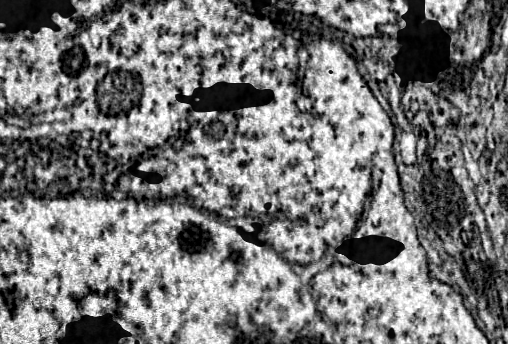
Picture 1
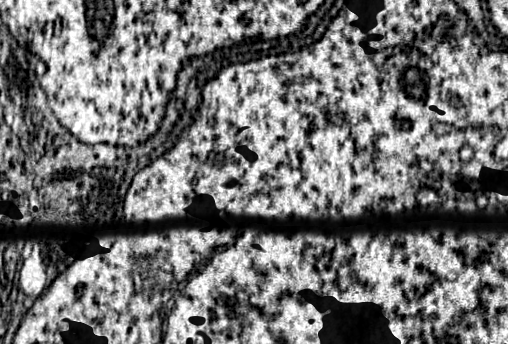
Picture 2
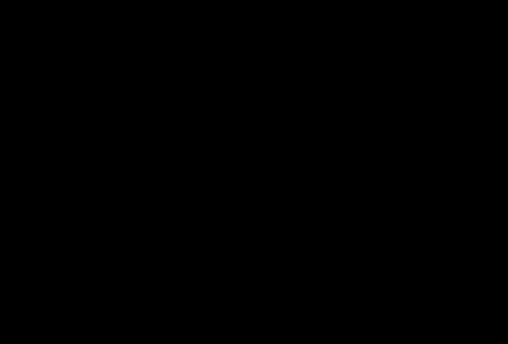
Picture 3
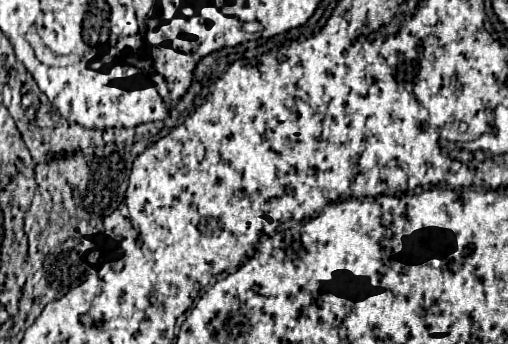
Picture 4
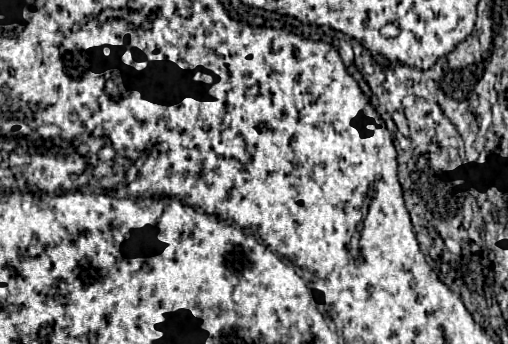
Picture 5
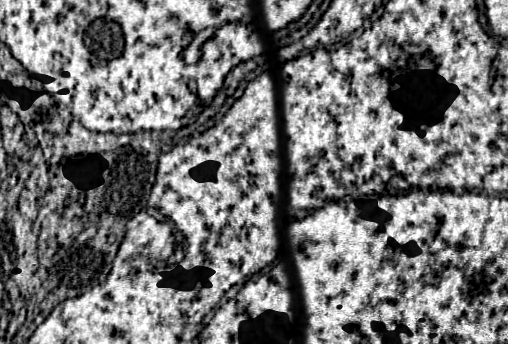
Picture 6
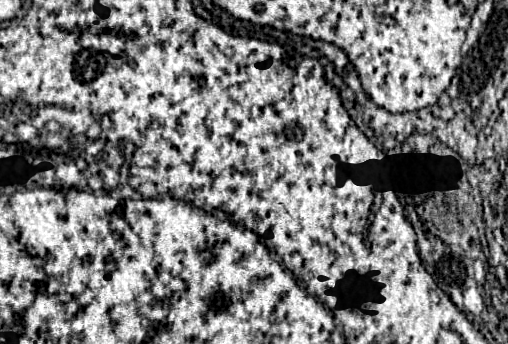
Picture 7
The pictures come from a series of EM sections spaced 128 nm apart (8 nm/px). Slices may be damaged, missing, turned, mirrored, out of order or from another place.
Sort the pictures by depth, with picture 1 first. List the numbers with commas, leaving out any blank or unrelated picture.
1, 5, 7, 2, 4, 6

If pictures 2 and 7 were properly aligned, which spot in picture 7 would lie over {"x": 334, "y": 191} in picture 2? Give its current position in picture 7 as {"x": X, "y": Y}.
{"x": 175, "y": 165}

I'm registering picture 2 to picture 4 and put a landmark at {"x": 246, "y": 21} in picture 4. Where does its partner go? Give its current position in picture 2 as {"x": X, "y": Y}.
{"x": 247, "y": 31}

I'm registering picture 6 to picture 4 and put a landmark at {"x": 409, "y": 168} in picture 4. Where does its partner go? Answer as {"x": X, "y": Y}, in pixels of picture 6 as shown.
{"x": 396, "y": 168}

